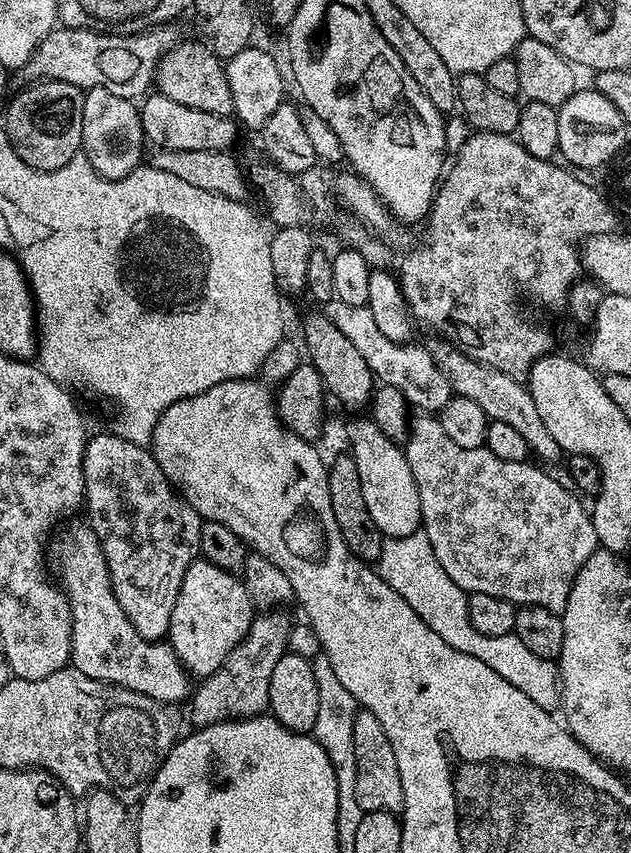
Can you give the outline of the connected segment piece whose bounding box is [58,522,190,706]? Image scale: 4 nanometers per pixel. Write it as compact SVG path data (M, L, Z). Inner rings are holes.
M87 523L72 524L61 534L58 580L68 596L72 615L71 667L95 680L121 684L123 688L146 694L169 706L189 699L190 676L172 645L164 640L142 638L130 618L126 618L122 606L118 606L106 554L102 554L102 546Z

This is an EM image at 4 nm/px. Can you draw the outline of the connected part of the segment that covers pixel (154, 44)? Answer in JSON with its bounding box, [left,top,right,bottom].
[22,23,178,101]

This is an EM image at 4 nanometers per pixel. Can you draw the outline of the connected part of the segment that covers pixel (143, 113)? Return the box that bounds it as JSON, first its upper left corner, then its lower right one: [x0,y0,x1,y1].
[139,94,238,152]

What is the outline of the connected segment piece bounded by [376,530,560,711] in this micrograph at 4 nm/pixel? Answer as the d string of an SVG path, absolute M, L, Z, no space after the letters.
M423 530L406 535L405 538L386 538L382 554L376 561L376 569L386 584L398 591L444 642L462 653L472 653L481 658L486 666L496 670L502 678L517 686L518 690L543 709L553 711L559 705L559 665L531 653L515 633L496 636L478 634L469 622L469 595L443 570Z

